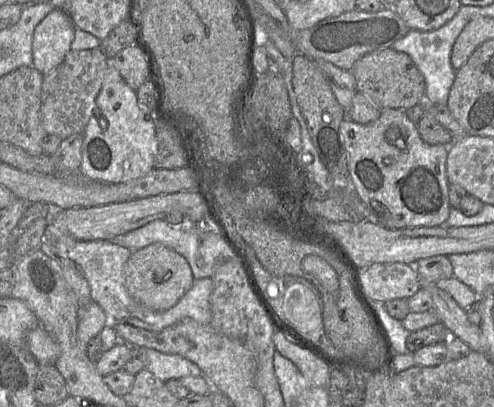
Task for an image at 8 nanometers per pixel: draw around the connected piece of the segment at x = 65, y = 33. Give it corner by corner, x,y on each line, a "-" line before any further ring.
54,9
35,27
32,67
42,75
50,73
66,57
74,39
75,24
62,9

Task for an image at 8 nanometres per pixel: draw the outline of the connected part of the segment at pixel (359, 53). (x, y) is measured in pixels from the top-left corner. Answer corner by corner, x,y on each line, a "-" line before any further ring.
384,8
373,13
353,9
326,18
309,29
295,31
295,47
299,54
309,59
323,59
340,69
351,71
361,57
373,51
391,48
409,31
410,28
393,9

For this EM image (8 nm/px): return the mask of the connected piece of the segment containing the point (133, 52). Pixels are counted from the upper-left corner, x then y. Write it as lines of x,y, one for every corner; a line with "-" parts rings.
134,44
121,50
111,60
121,77
134,91
145,81
150,80
152,82
150,63

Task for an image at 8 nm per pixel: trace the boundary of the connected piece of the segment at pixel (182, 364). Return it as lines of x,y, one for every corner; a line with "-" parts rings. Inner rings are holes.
133,347
135,356
145,366
145,369
164,383
185,376
206,377
202,370
193,362
175,354
165,354
146,347

